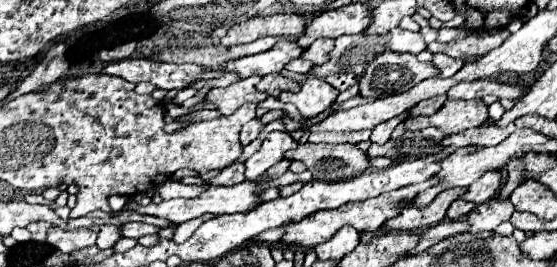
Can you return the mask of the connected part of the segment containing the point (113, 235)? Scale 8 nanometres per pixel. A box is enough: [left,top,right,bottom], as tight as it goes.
[93,226,121,250]

